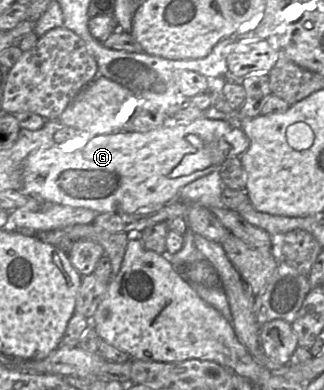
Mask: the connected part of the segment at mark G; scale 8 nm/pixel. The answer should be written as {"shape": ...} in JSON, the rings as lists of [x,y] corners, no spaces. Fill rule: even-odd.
{"shape":[[[201,116],[194,120],[164,120],[161,124],[155,124],[154,127],[149,127],[148,131],[118,131],[110,134],[95,135],[85,139],[82,146],[70,150],[61,150],[58,147],[53,147],[46,150],[38,150],[29,155],[25,161],[22,171],[22,190],[30,197],[35,197],[44,203],[56,203],[70,206],[81,206],[99,212],[118,212],[118,211],[134,211],[138,208],[165,203],[176,199],[180,189],[186,184],[198,179],[207,174],[201,172],[210,166],[220,166],[226,159],[237,157],[247,148],[247,140],[241,129],[226,120],[211,119],[206,116]]]}

